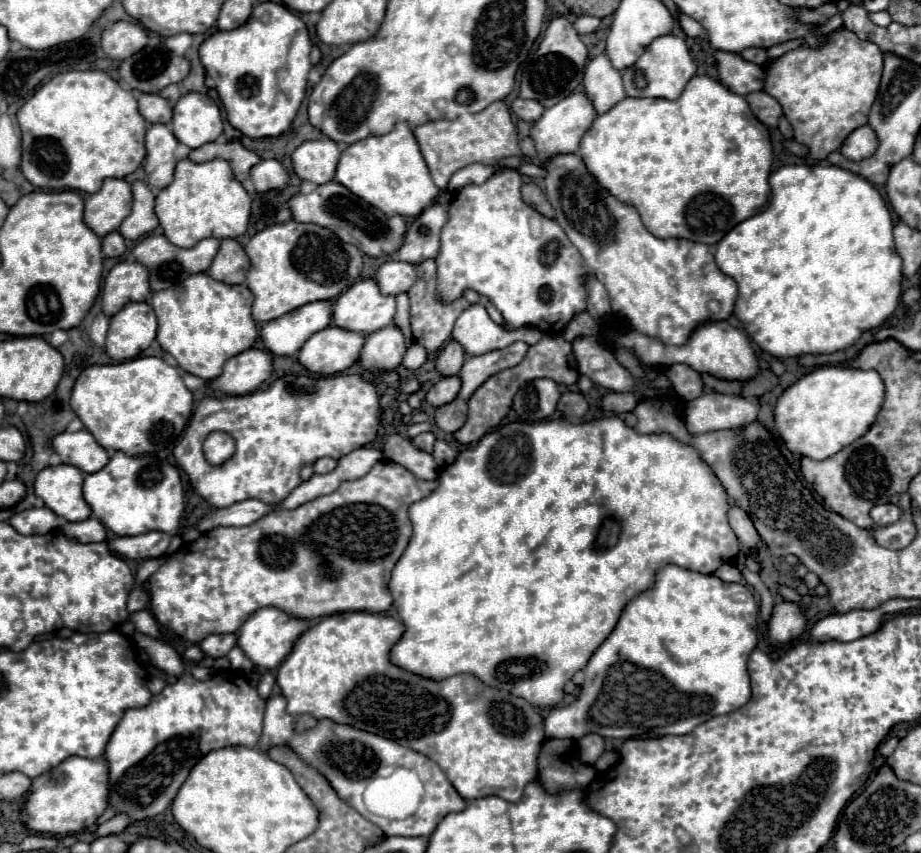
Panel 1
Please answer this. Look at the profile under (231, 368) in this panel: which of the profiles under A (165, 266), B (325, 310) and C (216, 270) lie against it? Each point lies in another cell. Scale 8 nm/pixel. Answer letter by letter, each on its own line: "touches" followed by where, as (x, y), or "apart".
A: apart
B: touches (268, 351)
C: apart

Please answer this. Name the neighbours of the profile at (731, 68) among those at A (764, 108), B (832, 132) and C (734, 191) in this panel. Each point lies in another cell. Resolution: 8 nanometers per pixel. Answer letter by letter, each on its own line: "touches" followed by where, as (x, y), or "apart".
A: touches (754, 91)
B: touches (764, 78)
C: touches (730, 89)

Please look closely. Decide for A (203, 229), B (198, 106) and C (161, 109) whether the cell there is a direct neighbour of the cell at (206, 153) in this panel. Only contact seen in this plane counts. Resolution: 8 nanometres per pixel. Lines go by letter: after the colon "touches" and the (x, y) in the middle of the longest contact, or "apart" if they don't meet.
A: touches (222, 159)
B: touches (206, 143)
C: apart

